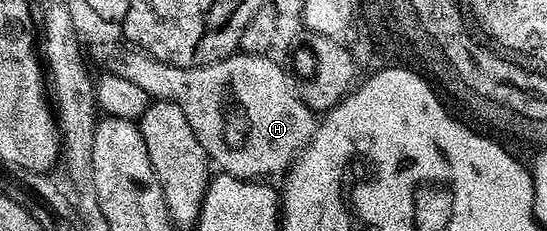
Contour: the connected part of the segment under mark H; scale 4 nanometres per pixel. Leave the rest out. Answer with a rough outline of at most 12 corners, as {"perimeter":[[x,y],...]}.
{"perimeter":[[97,21],[92,54],[182,108],[213,167],[283,175],[317,115],[270,56],[171,66]]}

